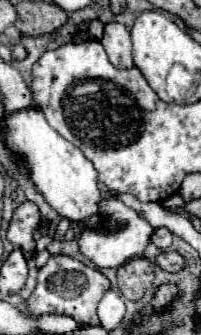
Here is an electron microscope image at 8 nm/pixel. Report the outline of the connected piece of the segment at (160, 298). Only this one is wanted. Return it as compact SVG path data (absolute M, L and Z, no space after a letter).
M170 284L160 286L160 288L158 288L158 296L152 298L150 306L152 306L152 308L164 308L166 304L172 302L172 298L174 298L176 294L178 294L178 288L176 288L176 286L170 286Z

